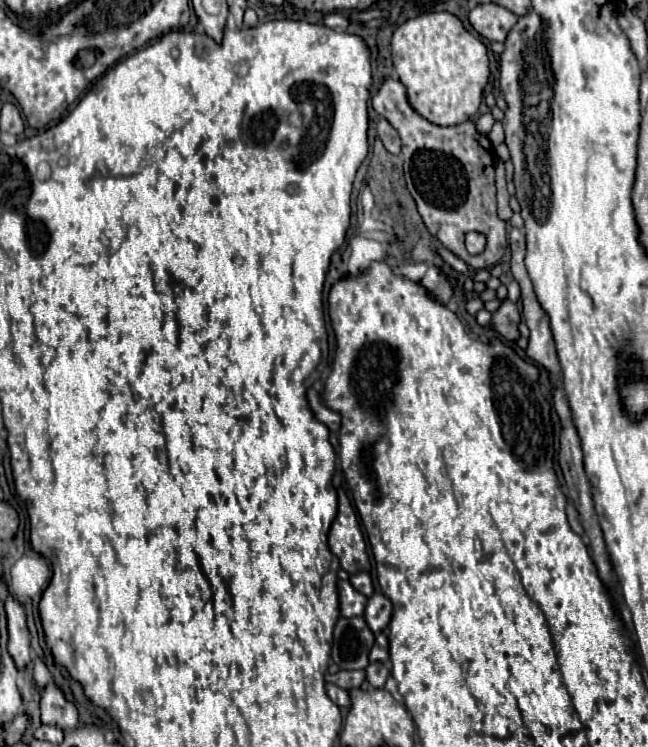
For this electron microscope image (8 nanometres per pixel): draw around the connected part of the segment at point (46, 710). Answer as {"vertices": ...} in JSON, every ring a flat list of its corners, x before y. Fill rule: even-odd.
{"vertices":[[54,682,44,686,40,710,42,710,42,724,54,724,62,730,72,730,78,726,76,706,64,696,64,692]]}

